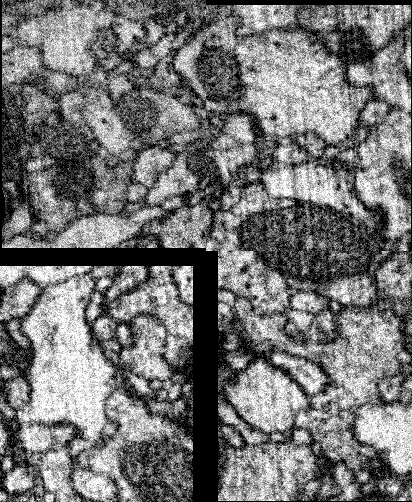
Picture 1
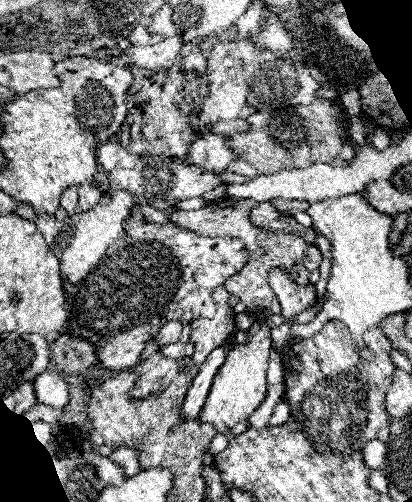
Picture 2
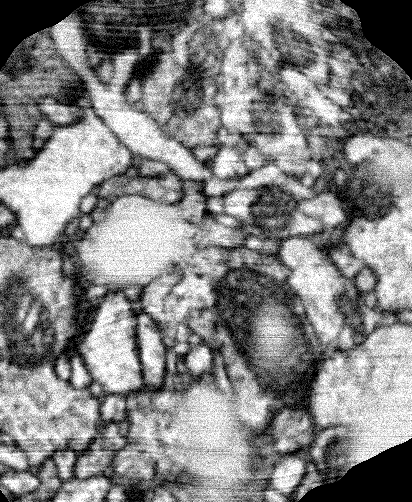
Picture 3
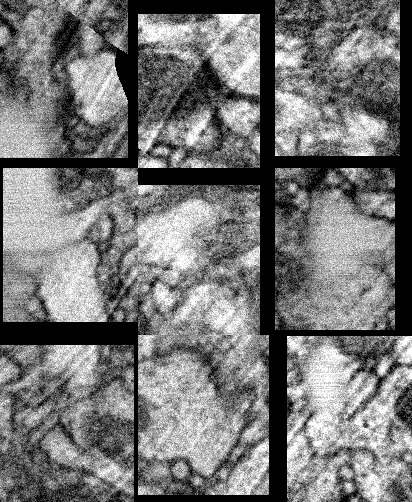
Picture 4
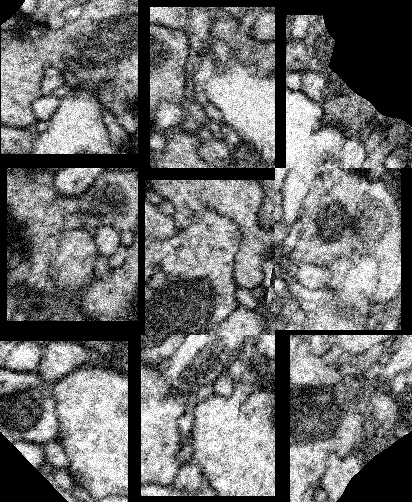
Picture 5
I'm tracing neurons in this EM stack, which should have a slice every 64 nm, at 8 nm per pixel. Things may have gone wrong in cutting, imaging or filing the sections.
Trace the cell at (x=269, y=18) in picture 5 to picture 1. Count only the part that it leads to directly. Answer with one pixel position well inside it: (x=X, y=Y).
(x=18, y=390)

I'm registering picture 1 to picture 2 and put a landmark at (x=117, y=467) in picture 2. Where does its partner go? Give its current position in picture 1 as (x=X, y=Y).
(x=397, y=387)

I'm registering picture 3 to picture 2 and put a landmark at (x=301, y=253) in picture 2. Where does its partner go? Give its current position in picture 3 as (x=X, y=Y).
(x=111, y=206)

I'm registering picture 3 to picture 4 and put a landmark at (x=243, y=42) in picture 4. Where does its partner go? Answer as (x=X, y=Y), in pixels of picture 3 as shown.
(x=358, y=374)

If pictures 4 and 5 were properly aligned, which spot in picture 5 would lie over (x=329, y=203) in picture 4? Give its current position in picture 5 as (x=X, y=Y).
(x=107, y=139)

